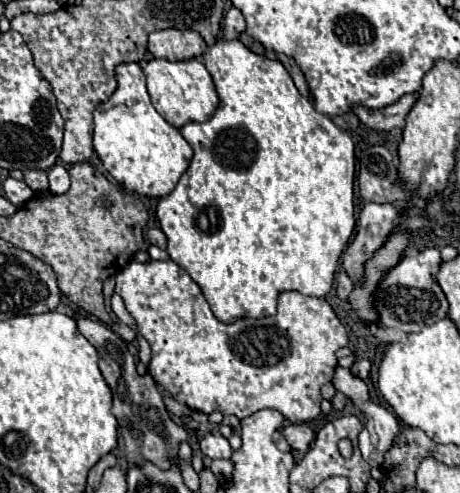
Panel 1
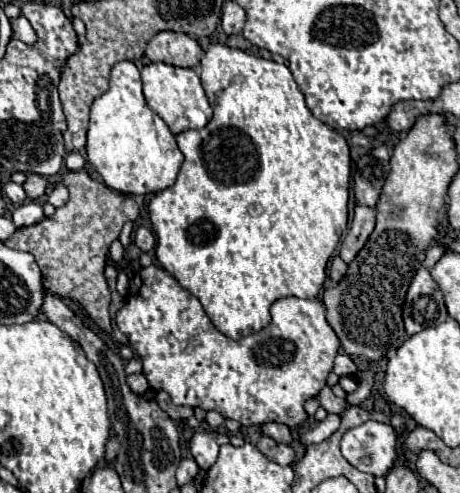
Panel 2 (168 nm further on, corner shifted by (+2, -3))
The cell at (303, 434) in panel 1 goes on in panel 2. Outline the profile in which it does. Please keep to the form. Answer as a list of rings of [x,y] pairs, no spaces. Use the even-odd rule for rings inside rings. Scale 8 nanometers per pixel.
[[[279,422],[263,424],[263,432],[265,432],[267,436],[271,436],[273,440],[281,442],[281,444],[293,444],[293,442],[295,442],[291,430],[289,430],[285,424],[279,424]]]

